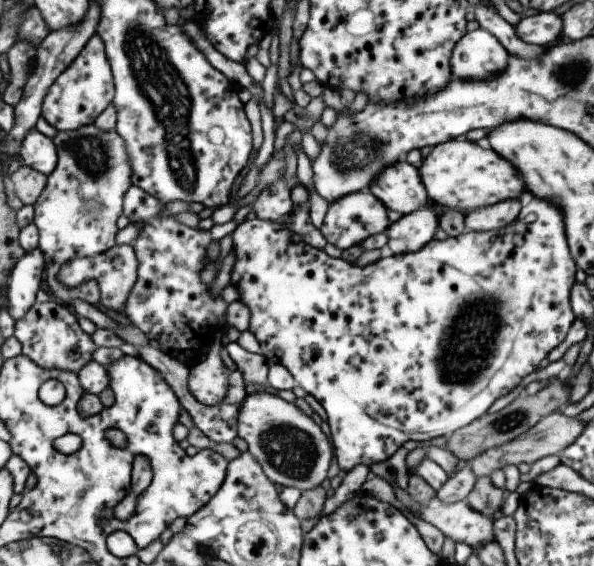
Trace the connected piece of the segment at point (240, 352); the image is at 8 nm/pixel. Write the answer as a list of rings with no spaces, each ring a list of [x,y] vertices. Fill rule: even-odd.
[[[230,342],[223,346],[227,350],[228,356],[235,364],[236,370],[241,373],[245,383],[269,386],[267,383],[268,365],[261,354],[252,354],[243,350],[237,342]]]

